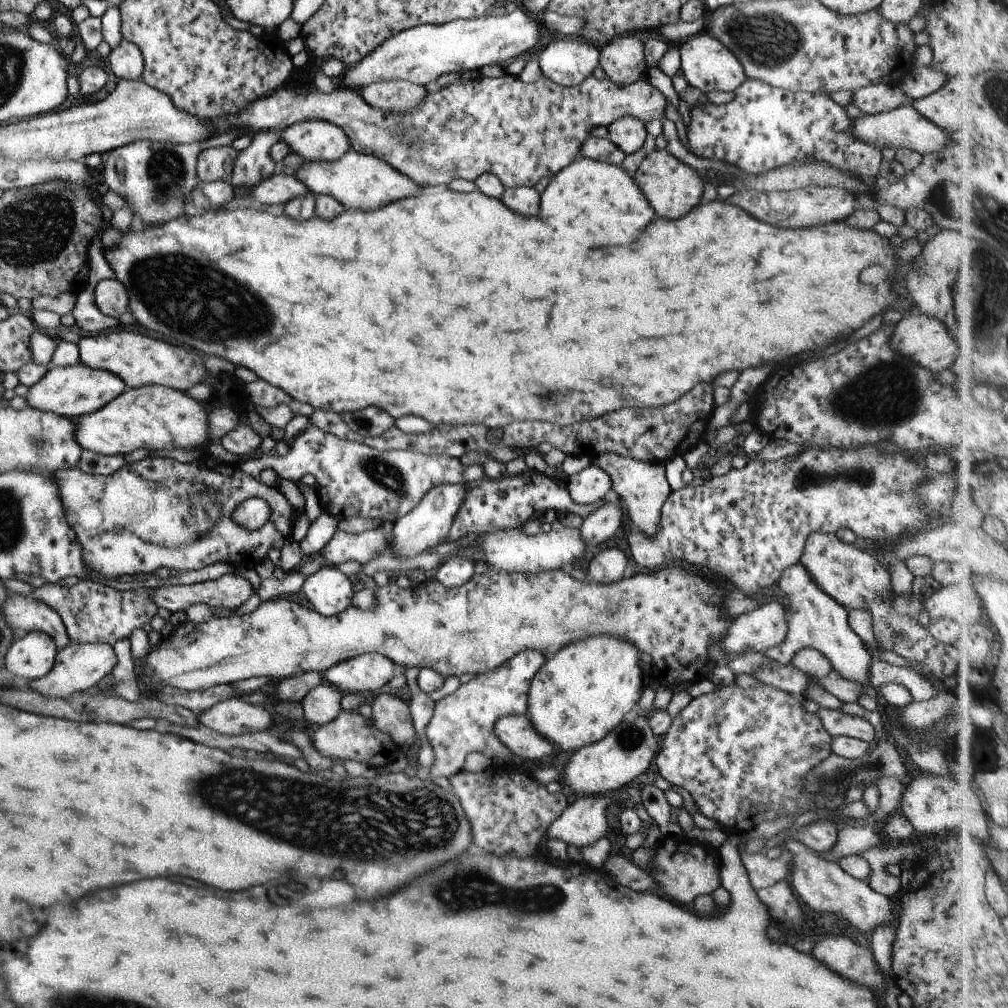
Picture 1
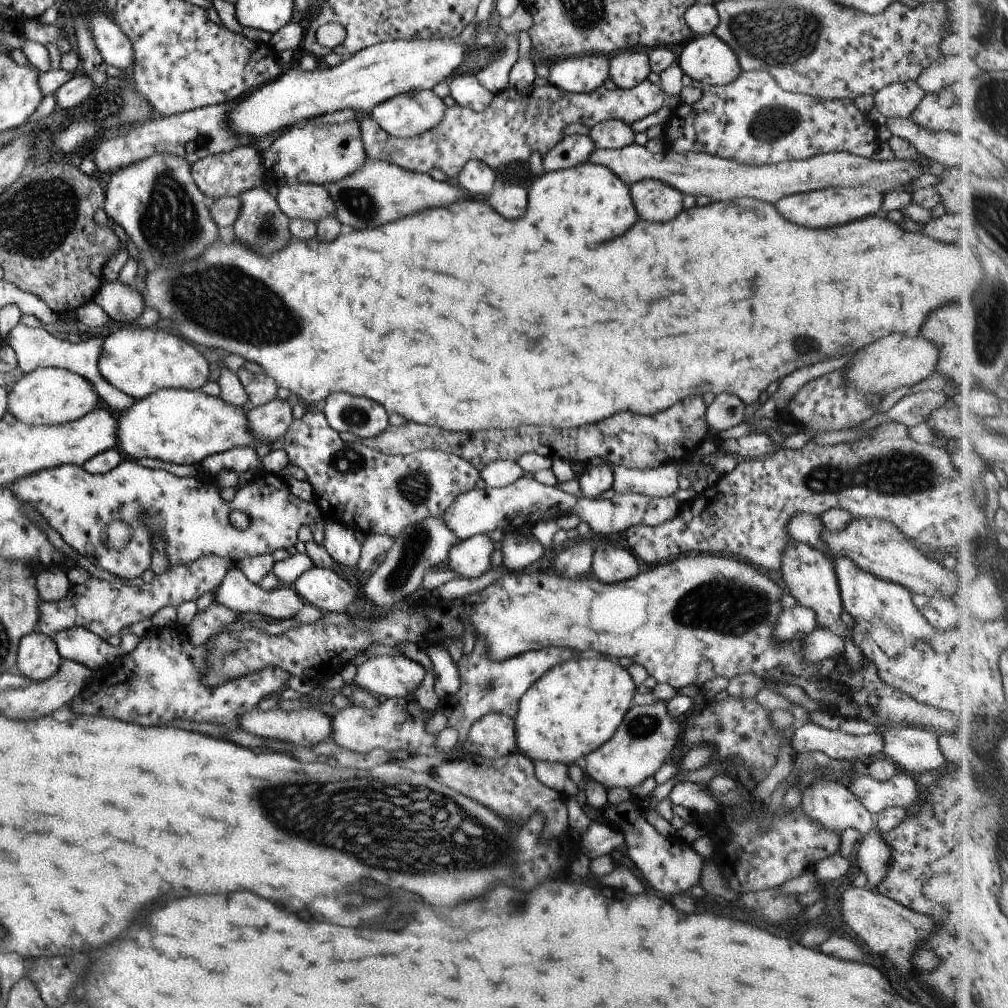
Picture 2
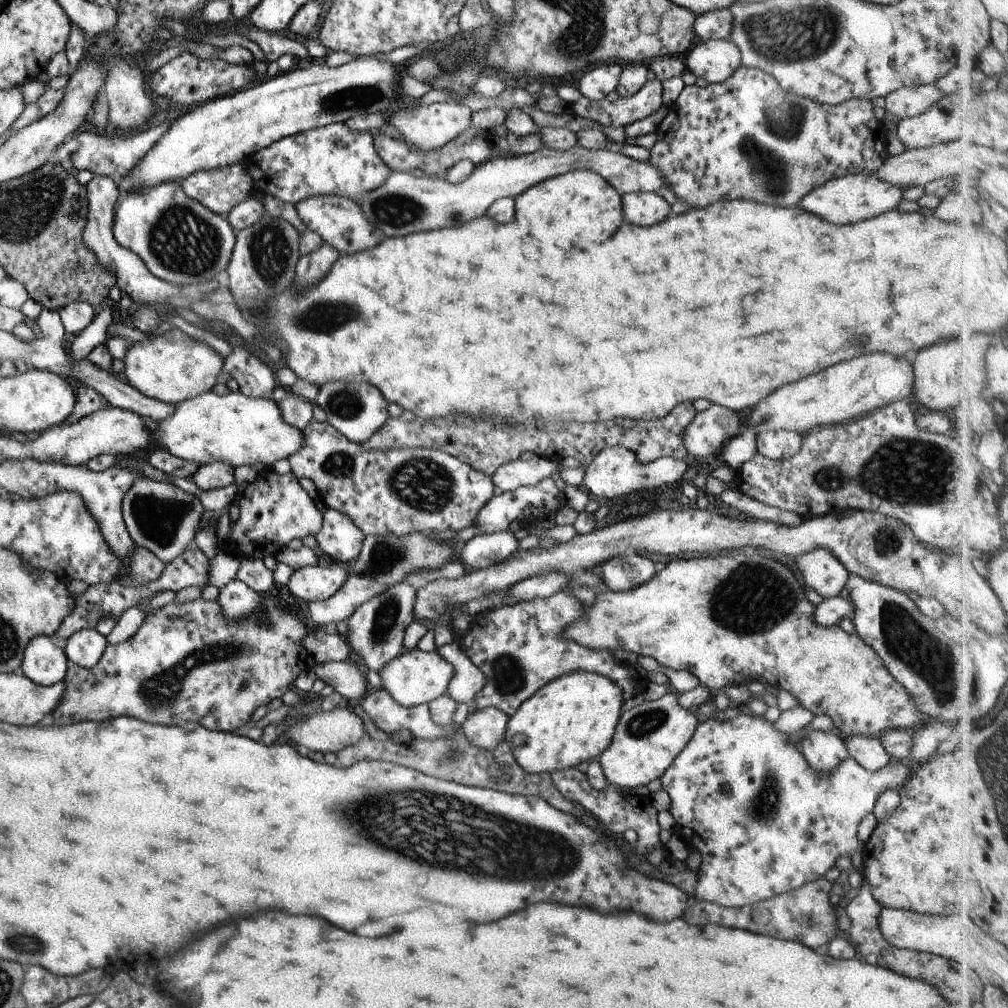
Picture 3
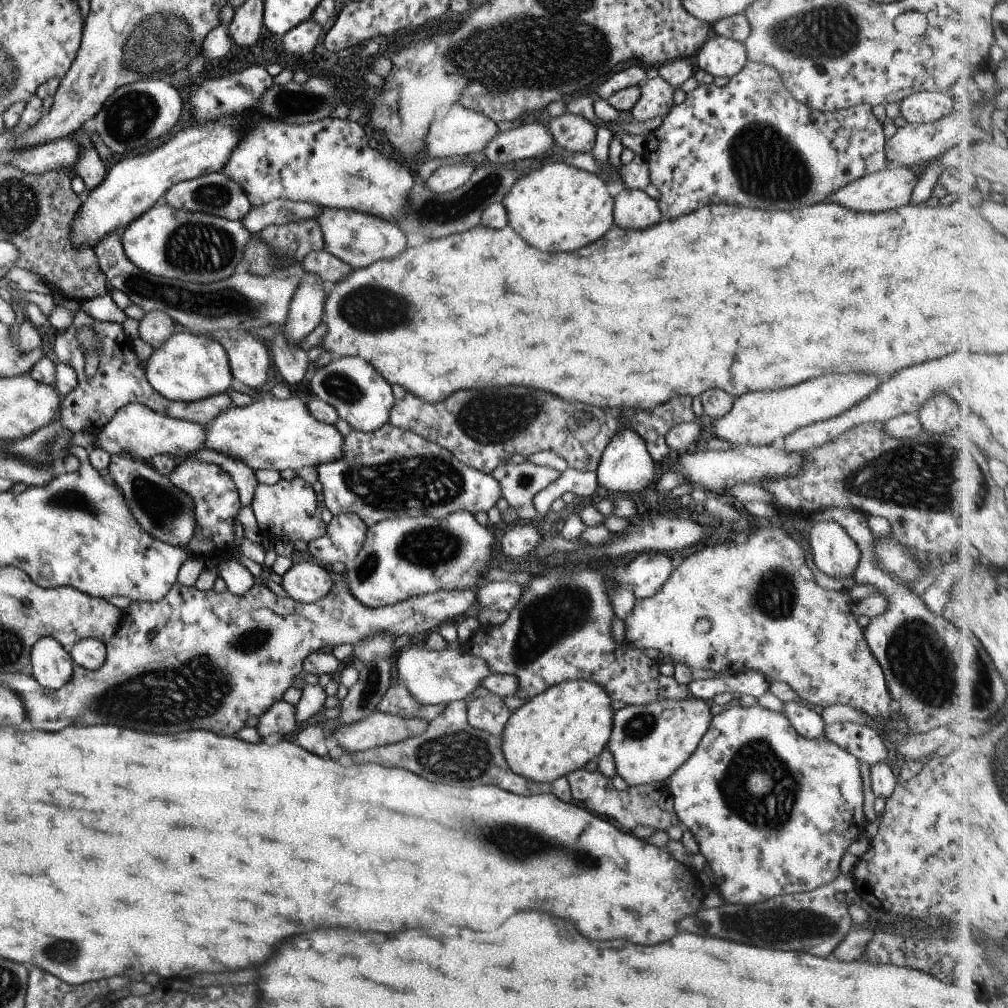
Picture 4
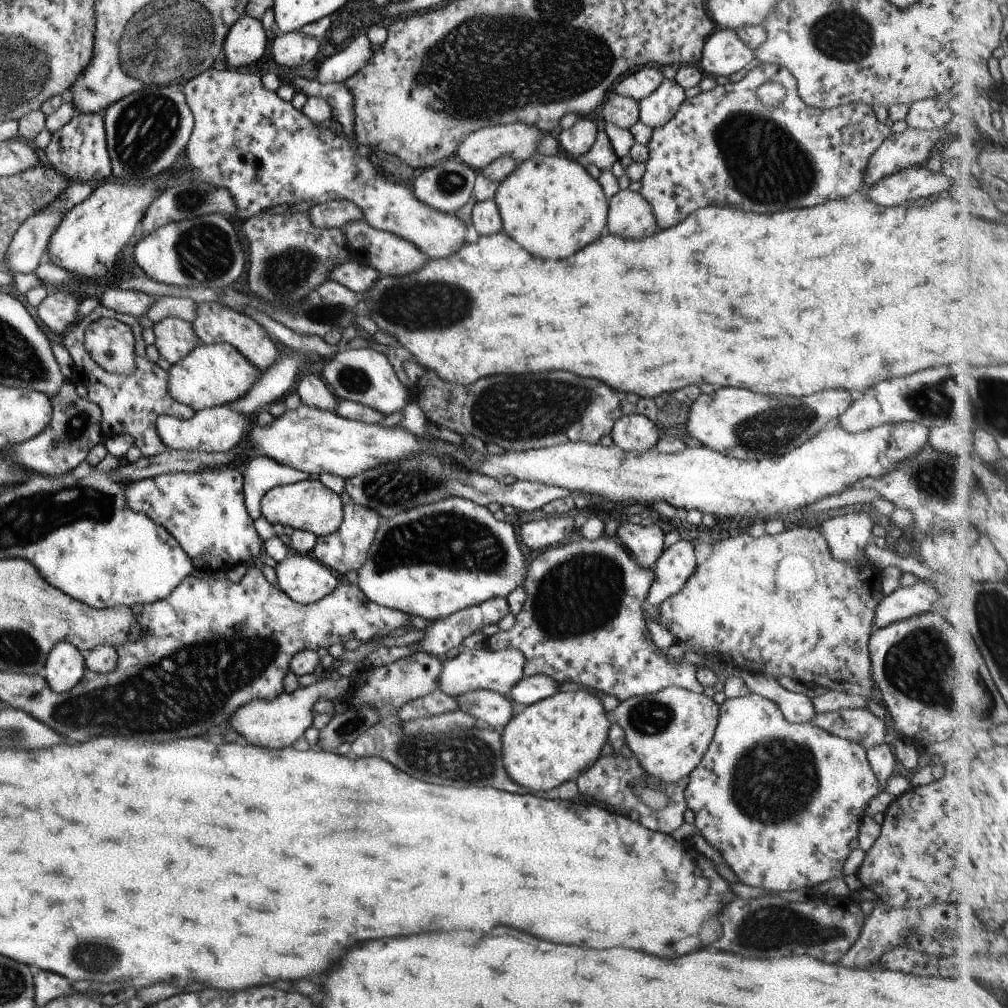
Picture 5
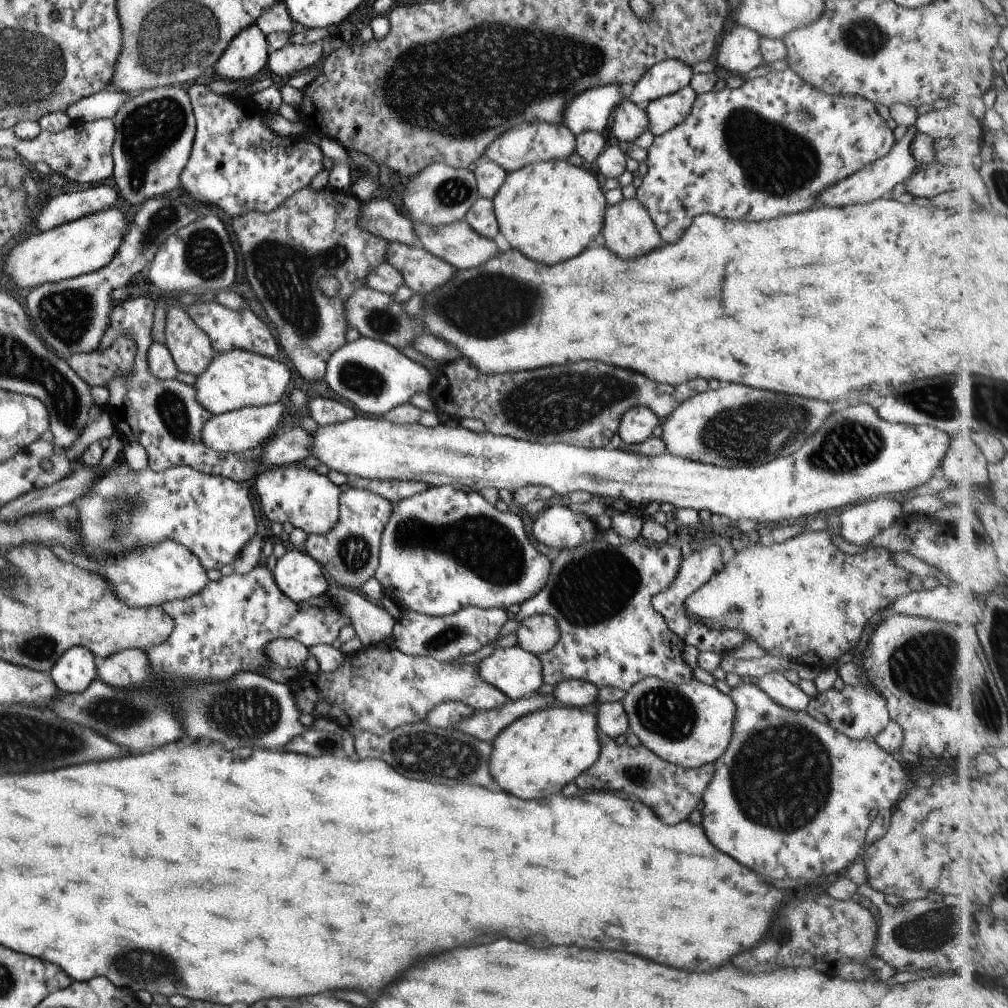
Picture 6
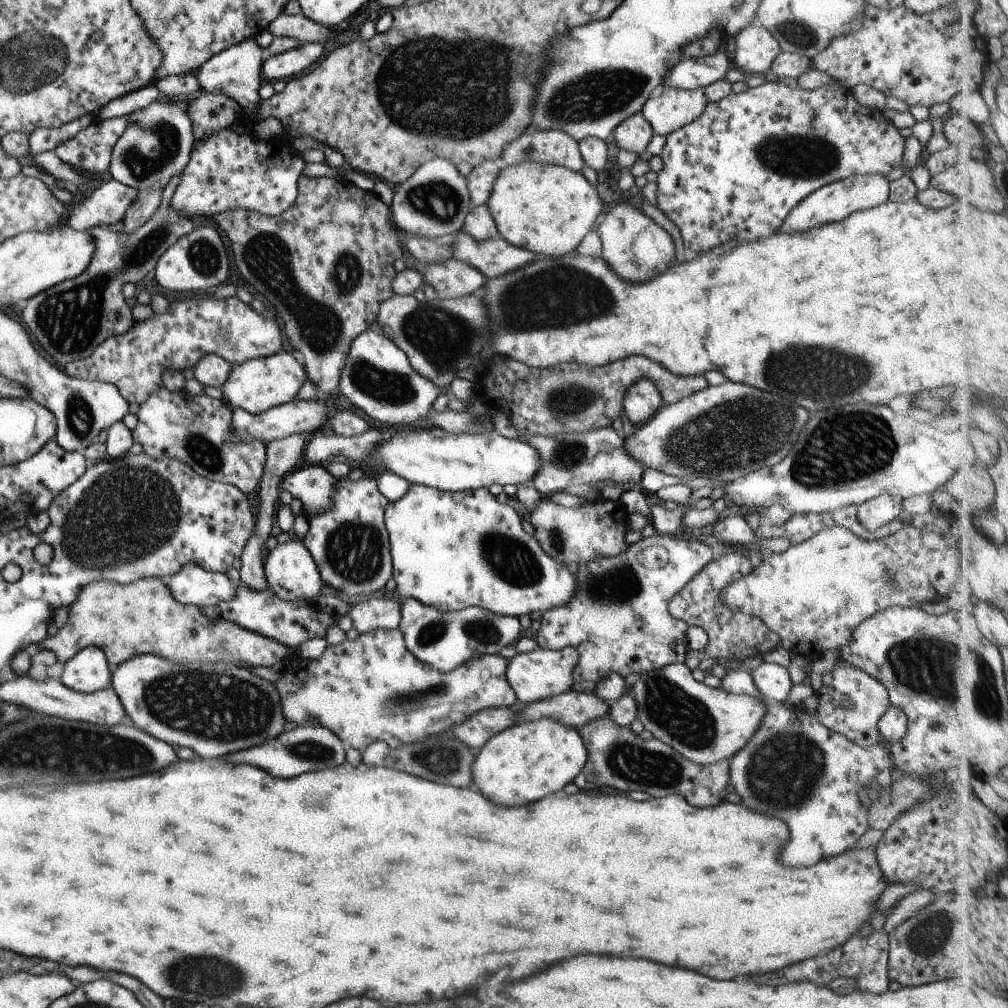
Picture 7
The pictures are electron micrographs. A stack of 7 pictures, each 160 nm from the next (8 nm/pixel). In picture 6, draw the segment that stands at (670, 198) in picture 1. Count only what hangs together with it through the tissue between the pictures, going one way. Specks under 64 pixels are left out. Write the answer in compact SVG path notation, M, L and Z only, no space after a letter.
M635 198L623 199L617 204L607 205L604 210L599 236L603 238L603 246L607 250L611 250L617 258L623 258L623 260L643 256L643 254L647 254L647 252L661 246L660 236L653 221L649 218L645 207L637 202Z

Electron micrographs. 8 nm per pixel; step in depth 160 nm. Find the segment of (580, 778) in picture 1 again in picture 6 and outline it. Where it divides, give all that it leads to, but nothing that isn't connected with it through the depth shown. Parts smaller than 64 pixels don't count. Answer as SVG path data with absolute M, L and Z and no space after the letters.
M657 677L643 678L631 686L621 701L628 718L628 731L637 736L640 744L664 761L683 767L685 770L713 764L714 760L724 753L732 738L736 704L730 695L694 678L678 685Z

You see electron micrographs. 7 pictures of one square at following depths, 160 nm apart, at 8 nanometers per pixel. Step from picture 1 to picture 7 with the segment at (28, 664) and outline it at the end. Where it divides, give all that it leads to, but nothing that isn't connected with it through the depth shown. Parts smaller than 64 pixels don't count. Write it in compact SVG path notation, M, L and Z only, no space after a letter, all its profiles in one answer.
M89 646L73 654L63 664L63 672L59 678L61 684L79 693L93 693L109 684L110 670L103 652L99 648Z

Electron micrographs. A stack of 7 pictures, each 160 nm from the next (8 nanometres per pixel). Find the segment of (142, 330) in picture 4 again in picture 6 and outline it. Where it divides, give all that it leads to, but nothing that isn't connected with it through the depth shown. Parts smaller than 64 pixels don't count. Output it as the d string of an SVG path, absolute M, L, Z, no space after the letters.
M169 306L164 314L164 345L176 369L196 377L208 367L216 353L208 336L195 328L182 306Z

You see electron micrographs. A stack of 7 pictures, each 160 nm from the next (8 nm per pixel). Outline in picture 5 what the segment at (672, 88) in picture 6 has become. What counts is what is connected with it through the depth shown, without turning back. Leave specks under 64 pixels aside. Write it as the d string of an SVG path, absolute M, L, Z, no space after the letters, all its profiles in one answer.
M643 67L633 74L627 74L621 82L615 86L613 93L632 98L639 102L648 94L651 94L661 83L663 74L660 67Z

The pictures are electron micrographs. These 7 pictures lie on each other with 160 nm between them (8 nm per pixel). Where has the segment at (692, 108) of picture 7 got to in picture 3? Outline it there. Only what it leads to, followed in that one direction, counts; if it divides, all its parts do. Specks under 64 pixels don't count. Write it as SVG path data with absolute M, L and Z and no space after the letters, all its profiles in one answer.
M647 79L635 94L619 97L614 102L606 99L590 101L582 96L569 105L573 116L589 118L609 128L624 127L645 118L662 105L662 81Z

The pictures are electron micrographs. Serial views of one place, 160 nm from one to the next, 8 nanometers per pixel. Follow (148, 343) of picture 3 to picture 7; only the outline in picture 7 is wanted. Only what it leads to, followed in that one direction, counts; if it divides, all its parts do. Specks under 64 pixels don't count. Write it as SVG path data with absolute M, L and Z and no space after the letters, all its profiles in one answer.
M280 351L271 356L233 365L227 380L221 384L221 401L230 409L241 408L250 414L262 414L273 406L295 401L299 388L307 381L303 364L295 359L294 354Z

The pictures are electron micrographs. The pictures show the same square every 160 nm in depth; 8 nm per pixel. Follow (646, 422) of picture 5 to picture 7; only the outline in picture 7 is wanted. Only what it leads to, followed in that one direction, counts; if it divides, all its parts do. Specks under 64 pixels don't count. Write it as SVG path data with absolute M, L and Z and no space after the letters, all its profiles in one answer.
M639 378L633 382L622 401L622 411L632 426L641 426L652 418L663 406L657 388L647 380Z

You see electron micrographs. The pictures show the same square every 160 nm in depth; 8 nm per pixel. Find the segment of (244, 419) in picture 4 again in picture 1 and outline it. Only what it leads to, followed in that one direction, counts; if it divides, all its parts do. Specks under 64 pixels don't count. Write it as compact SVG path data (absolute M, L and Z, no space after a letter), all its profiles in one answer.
M147 385L127 388L99 410L69 420L76 426L75 438L82 450L125 456L139 449L193 450L204 445L209 446L208 414L203 405L185 391L161 385Z

